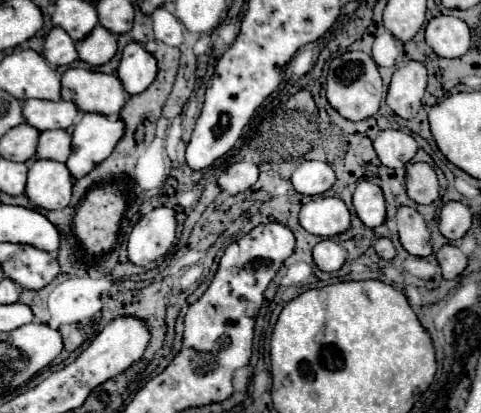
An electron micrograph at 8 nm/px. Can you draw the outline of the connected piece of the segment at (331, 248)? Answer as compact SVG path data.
M322 240L314 246L314 262L320 270L324 272L334 272L340 270L342 264L346 262L346 250L334 242L334 240Z

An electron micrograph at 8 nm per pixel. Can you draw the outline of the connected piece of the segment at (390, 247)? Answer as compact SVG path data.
M380 238L380 240L374 244L374 250L376 250L378 256L384 258L384 260L392 260L392 258L396 256L396 248L394 248L394 244L392 244L390 238Z

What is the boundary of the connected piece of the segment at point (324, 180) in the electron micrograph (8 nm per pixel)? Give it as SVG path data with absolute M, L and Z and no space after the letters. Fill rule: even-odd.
M302 162L292 174L294 190L306 196L324 194L334 182L334 170L326 162Z

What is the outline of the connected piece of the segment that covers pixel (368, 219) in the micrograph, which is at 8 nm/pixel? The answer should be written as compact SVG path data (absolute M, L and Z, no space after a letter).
M360 182L354 196L352 196L352 204L356 214L360 216L360 220L370 226L376 228L380 224L384 224L386 218L386 204L384 204L384 196L380 186L372 184L372 182Z

